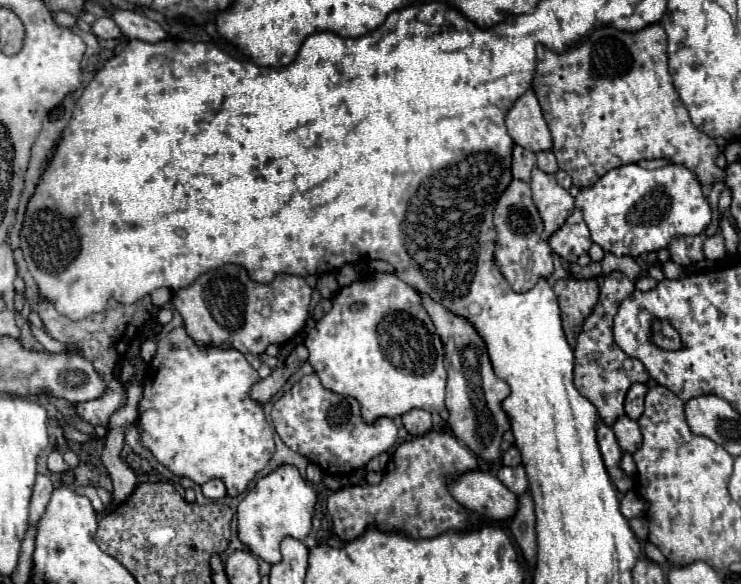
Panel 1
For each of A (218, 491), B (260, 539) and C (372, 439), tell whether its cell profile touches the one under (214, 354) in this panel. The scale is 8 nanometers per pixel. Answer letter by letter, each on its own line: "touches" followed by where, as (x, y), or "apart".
A: touches (219, 480)
B: touches (248, 488)
C: touches (271, 424)

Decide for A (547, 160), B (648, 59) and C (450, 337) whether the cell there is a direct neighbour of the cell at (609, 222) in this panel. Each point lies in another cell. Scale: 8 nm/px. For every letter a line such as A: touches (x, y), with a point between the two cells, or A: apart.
A: apart
B: touches (607, 172)
C: apart

